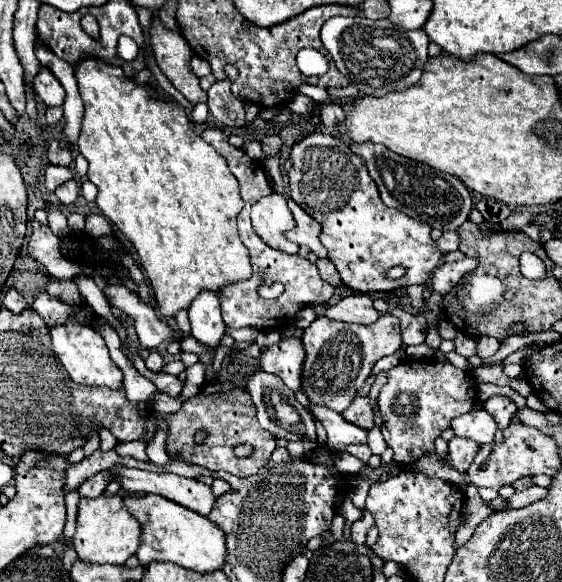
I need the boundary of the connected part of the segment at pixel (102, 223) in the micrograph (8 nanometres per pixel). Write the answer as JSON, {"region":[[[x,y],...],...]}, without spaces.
{"region":[[[89,214],[87,216],[87,224],[85,224],[85,232],[91,234],[91,236],[95,236],[95,238],[99,238],[103,234],[111,234],[113,228],[111,228],[111,224],[109,224],[107,218],[103,218],[99,214]]]}

